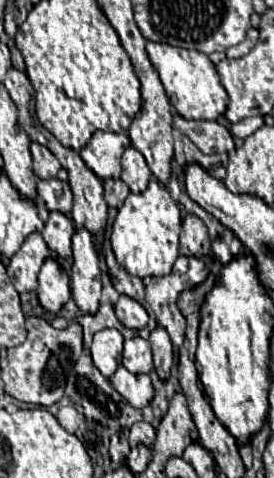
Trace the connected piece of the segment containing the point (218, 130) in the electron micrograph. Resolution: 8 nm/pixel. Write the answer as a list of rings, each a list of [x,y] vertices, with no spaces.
[[[174,116],[174,128],[186,134],[204,154],[228,153],[235,148],[235,141],[228,128],[208,120],[186,120]]]

